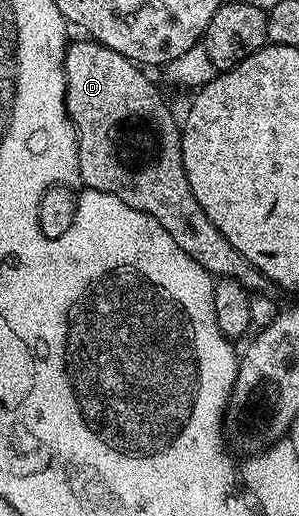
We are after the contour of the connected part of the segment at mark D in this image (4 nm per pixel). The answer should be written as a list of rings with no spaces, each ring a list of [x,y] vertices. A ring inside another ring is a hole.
[[[88,37],[81,38],[78,43],[70,42],[65,48],[65,108],[69,114],[69,119],[73,123],[73,128],[77,130],[77,138],[79,140],[77,152],[79,153],[81,183],[90,191],[111,193],[115,197],[119,197],[119,201],[131,205],[131,209],[139,209],[143,213],[147,213],[151,217],[158,219],[163,225],[163,229],[167,229],[167,233],[171,233],[171,237],[175,237],[175,245],[179,245],[179,249],[183,249],[183,253],[190,255],[210,275],[217,279],[234,279],[235,281],[239,281],[239,285],[246,287],[250,293],[260,292],[264,288],[261,286],[266,286],[267,283],[265,276],[262,275],[259,269],[255,269],[246,261],[243,253],[239,253],[230,245],[227,237],[223,237],[223,233],[219,233],[219,229],[215,229],[211,217],[207,217],[207,213],[203,213],[199,201],[195,201],[195,193],[191,193],[191,185],[187,181],[187,173],[183,165],[181,127],[179,126],[178,116],[177,119],[173,116],[172,109],[165,104],[165,99],[157,92],[156,85],[144,75],[146,72],[138,64],[131,62],[130,59],[124,59],[119,53],[115,53],[115,49],[107,49],[102,43],[98,43]]]

